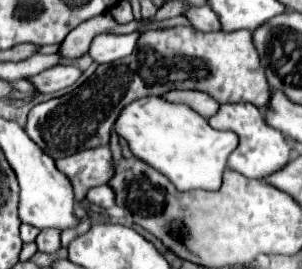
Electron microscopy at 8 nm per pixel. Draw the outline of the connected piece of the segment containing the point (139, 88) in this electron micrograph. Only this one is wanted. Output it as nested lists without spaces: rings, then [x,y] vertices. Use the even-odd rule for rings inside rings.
[[[187,26],[147,30],[141,34],[127,64],[103,64],[95,74],[71,94],[41,102],[31,108],[25,132],[51,158],[103,146],[109,142],[111,128],[119,112],[145,96],[163,96],[169,90],[193,88],[211,94],[221,104],[251,102],[265,108],[271,100],[271,86],[263,72],[259,52],[251,44],[249,30],[237,32],[199,32]]]

